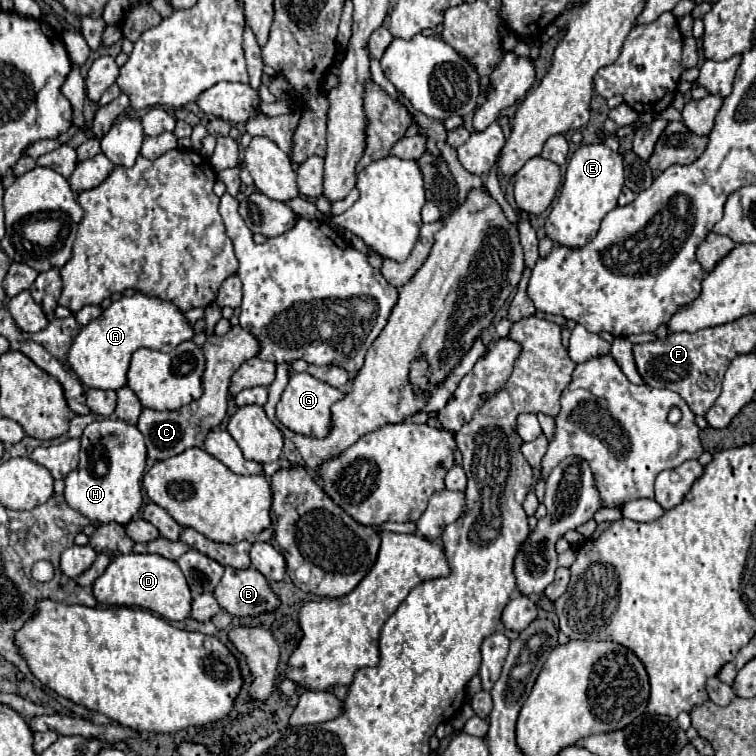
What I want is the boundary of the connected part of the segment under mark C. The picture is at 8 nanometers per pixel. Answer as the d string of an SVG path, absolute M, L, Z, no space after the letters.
M233 326L225 336L207 336L207 342L203 346L203 354L205 354L205 370L203 370L203 396L197 402L191 402L179 410L171 410L171 412L157 412L157 410L149 410L145 408L139 416L137 428L139 432L145 436L145 446L147 446L147 456L151 460L167 460L175 454L181 454L187 448L193 446L203 446L207 434L217 428L225 414L227 414L227 406L229 406L229 378L231 374L249 358L257 356L259 352L259 344L255 340L255 336L241 328L241 326Z

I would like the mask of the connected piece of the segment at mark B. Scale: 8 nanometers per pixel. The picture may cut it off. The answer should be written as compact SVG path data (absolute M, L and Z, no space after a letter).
M253 566L247 570L225 568L225 574L213 594L223 610L241 618L255 618L281 606L265 576L259 574Z

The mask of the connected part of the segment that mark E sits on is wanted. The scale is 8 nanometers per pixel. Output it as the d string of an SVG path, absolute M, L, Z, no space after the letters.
M605 144L581 146L569 160L559 202L547 216L545 222L547 238L551 238L559 246L583 248L587 242L591 242L591 238L595 238L605 214L617 206L623 182L625 172L623 172L623 158L619 152L613 152Z

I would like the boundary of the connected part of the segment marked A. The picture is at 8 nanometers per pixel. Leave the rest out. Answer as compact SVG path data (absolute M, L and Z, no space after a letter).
M137 292L131 298L123 296L115 300L101 312L99 318L91 320L79 330L71 342L71 350L67 352L67 364L85 386L99 390L119 390L127 384L129 360L137 348L171 352L175 346L191 338L193 328L173 302Z

